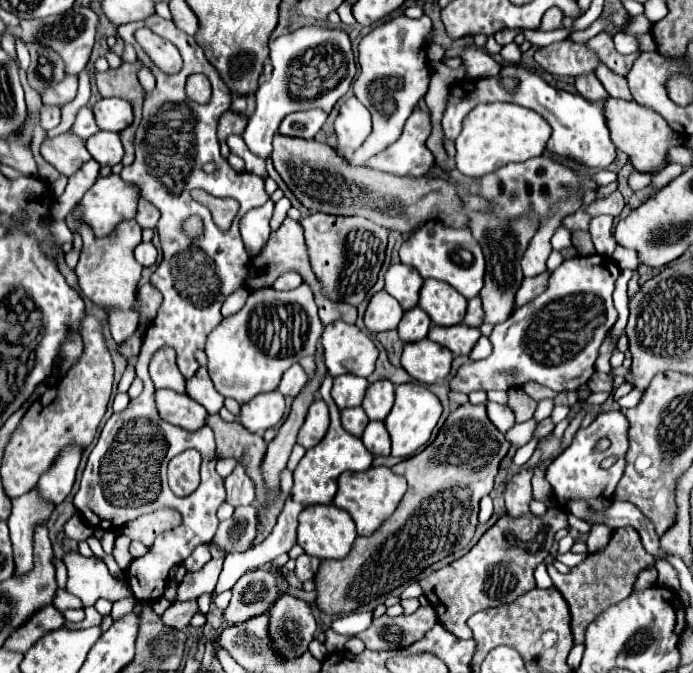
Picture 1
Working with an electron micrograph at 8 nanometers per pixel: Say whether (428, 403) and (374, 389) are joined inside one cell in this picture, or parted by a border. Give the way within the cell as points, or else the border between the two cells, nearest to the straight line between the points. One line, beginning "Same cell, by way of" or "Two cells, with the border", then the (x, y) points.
Two cells, with the border (384, 421), (387, 418), (387, 415), (389, 415), (389, 413), (391, 412), (391, 409), (393, 408), (394, 392), (396, 386)

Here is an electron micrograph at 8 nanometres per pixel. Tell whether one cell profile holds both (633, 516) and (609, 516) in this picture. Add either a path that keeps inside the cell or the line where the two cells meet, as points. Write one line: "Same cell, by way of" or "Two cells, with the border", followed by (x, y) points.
Same cell, by way of (629, 514)

